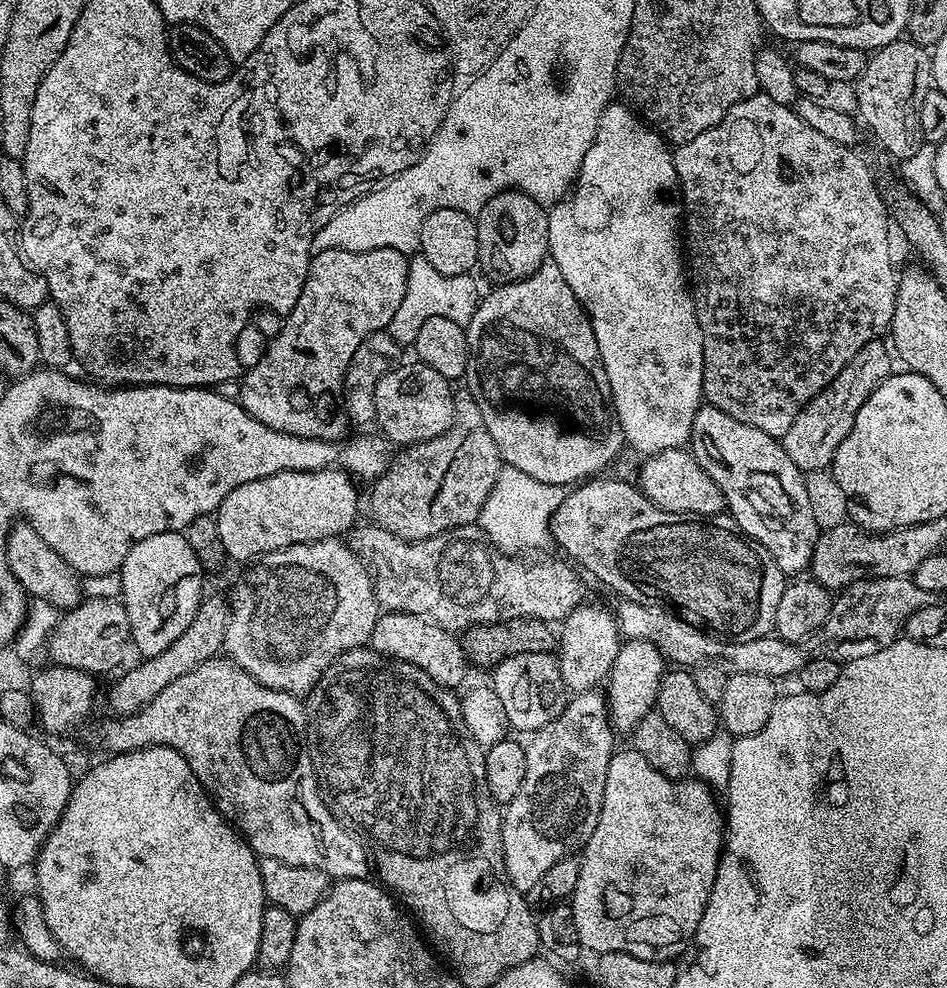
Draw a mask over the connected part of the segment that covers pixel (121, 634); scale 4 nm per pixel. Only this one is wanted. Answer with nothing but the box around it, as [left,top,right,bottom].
[50,595,130,674]

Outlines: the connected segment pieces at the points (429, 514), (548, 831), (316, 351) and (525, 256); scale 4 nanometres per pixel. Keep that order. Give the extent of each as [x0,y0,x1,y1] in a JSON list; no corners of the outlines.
[[371,390,500,540],[500,690,614,893],[239,248,408,441],[475,190,549,280]]

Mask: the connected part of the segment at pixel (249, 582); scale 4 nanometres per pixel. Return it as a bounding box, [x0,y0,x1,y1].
[223,538,382,698]

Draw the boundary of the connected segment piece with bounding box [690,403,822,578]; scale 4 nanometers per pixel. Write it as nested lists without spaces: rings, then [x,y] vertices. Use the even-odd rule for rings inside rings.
[[[705,403],[694,414],[690,451],[698,466],[714,478],[718,490],[722,490],[727,515],[736,521],[738,527],[750,538],[754,538],[774,558],[785,577],[796,578],[807,573],[812,567],[814,546],[822,531],[822,524],[816,521],[816,508],[812,505],[812,496],[804,485],[805,473],[801,472],[786,454],[783,443],[777,437],[765,434],[763,430],[754,430],[730,414],[722,414],[713,404]]]

